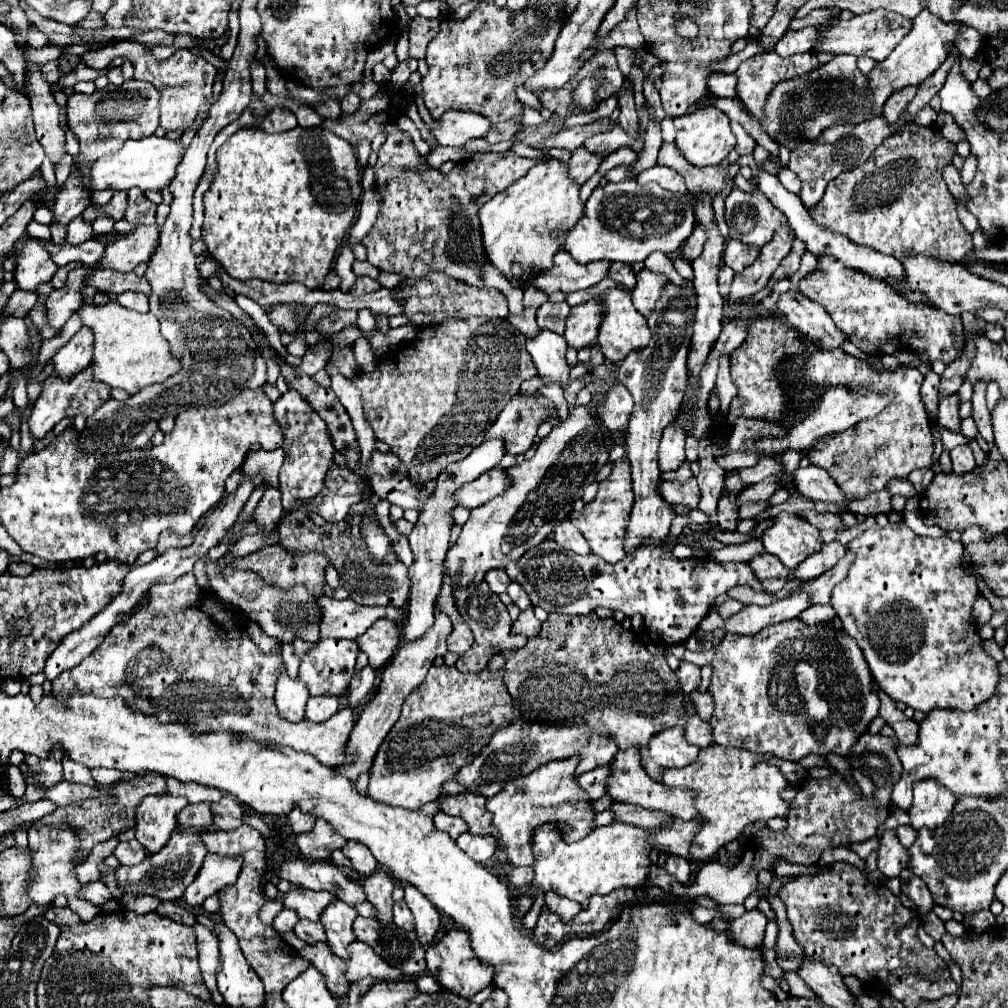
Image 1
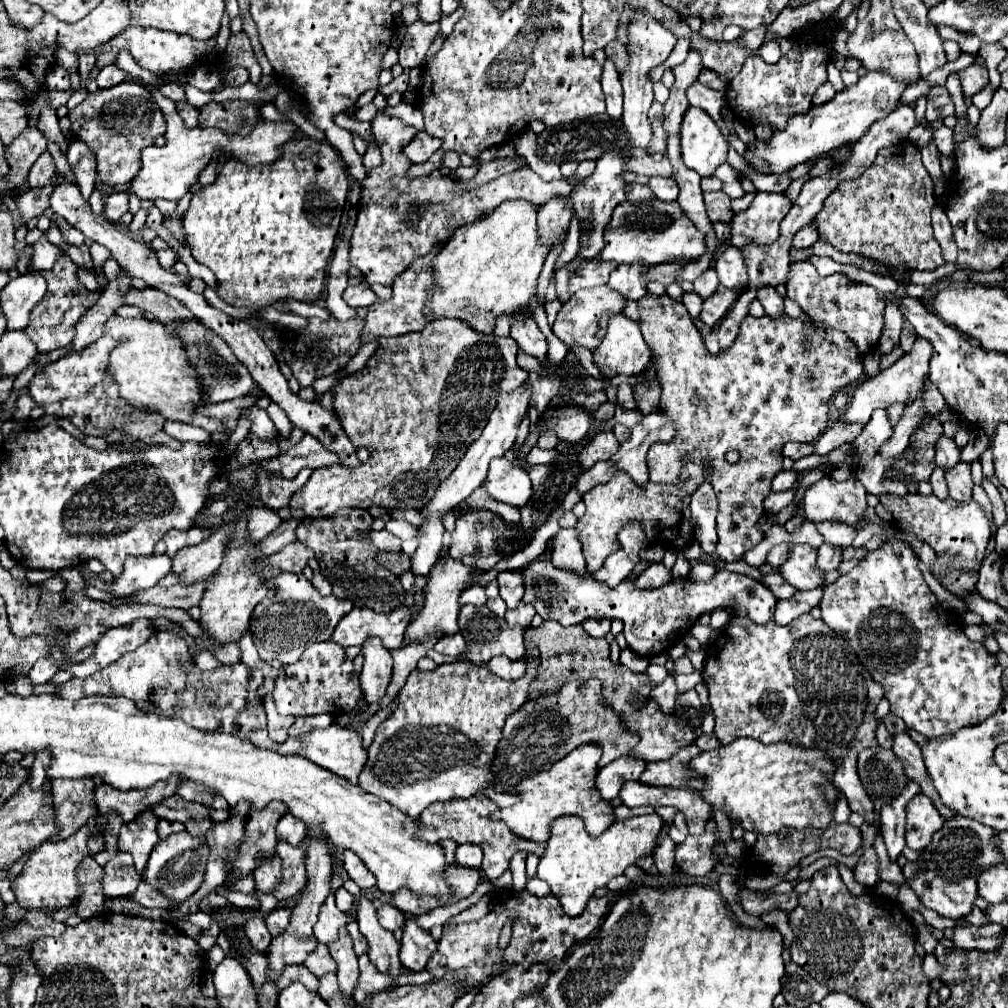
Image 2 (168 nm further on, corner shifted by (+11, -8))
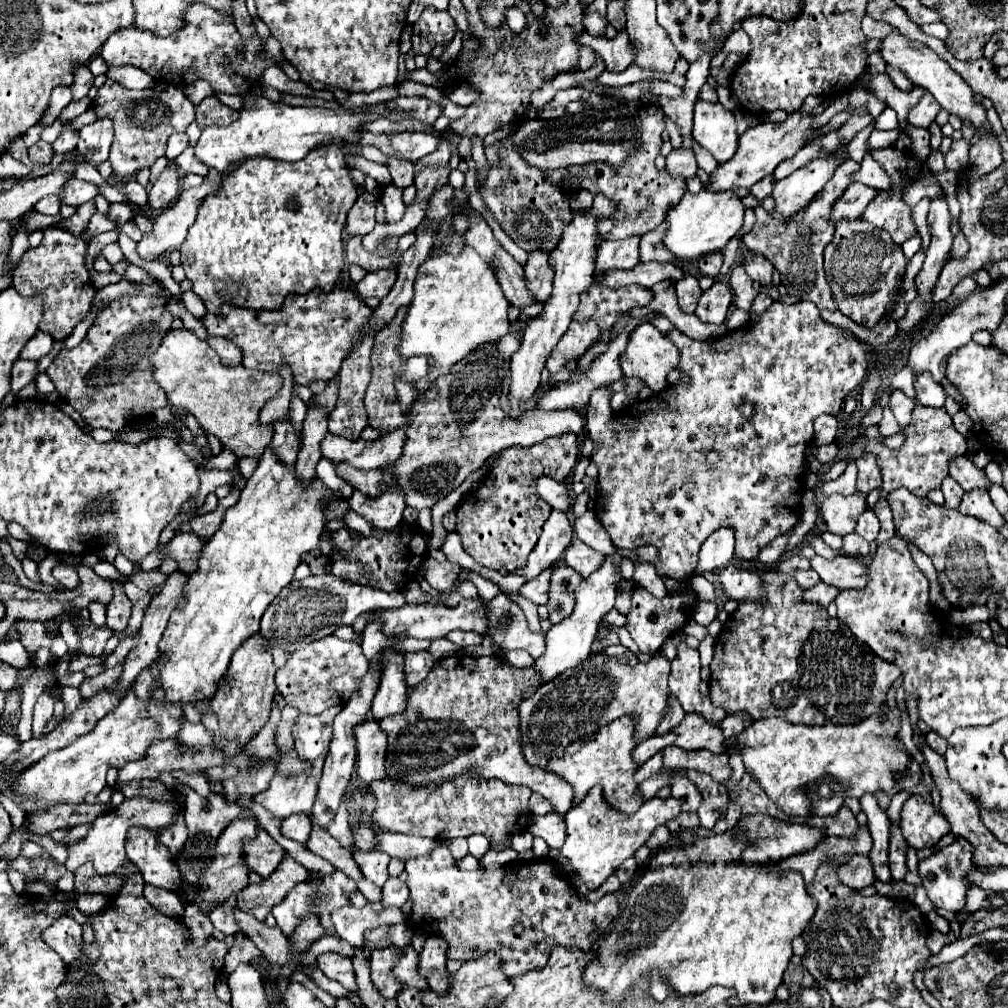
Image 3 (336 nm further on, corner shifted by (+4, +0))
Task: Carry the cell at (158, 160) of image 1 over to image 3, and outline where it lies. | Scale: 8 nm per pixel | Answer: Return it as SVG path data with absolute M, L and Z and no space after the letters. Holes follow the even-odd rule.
M251 92L240 95L245 102L243 110L239 112L239 118L229 124L229 126L209 126L201 132L201 138L193 146L195 158L203 162L209 168L215 168L219 172L227 172L229 166L235 162L243 162L253 156L267 156L273 160L283 160L283 162L295 162L311 150L311 146L319 146L319 142L355 142L355 132L361 130L361 124L367 124L375 120L377 116L385 116L387 108L385 104L373 104L369 106L369 116L363 114L351 114L349 110L327 110L327 108L317 108L317 106L289 106L281 102L271 102L265 96L253 96Z

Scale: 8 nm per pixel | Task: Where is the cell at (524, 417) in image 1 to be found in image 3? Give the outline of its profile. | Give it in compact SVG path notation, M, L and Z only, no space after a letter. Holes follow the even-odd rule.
M571 322L569 330L561 336L561 340L557 342L557 346L551 350L549 358L547 358L547 370L553 376L559 370L567 368L567 362L571 360L579 360L589 348L591 344L599 338L599 328L595 326L595 322Z

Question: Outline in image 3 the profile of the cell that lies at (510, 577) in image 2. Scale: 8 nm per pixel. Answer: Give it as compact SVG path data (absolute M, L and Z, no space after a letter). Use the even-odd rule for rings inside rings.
M551 510L551 516L543 524L541 538L535 550L529 554L527 564L521 568L515 568L511 574L523 576L525 580L537 578L543 570L555 566L561 560L563 550L571 544L571 538L573 538L573 528L567 520L567 514L559 510Z

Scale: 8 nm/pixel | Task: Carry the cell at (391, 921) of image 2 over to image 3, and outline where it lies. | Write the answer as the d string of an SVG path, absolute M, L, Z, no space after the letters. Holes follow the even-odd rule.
M391 878L383 886L383 904L385 906L397 906L401 908L409 900L409 888L399 878Z

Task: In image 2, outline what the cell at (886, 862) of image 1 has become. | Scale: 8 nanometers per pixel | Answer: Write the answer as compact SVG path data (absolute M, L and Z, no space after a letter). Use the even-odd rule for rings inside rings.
M868 848L852 872L854 872L854 880L858 884L868 886L868 888L876 886L878 884L878 856L876 856L876 850Z

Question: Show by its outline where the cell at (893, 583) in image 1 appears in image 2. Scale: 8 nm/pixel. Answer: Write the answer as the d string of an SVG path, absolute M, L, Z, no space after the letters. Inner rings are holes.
M888 540L880 550L870 552L852 572L826 586L820 610L822 620L836 634L848 638L872 678L886 688L890 712L928 740L984 722L1004 700L1002 666L996 656L982 644L970 642L964 632L960 632L956 618L940 608L936 596L922 578L916 554L900 540Z

